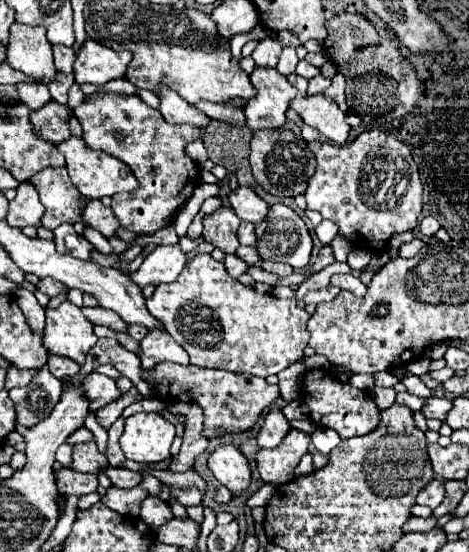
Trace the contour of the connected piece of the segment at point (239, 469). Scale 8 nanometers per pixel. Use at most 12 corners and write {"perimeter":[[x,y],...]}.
{"perimeter":[[232,443],[208,457],[214,477],[234,493],[250,485],[250,463]]}

